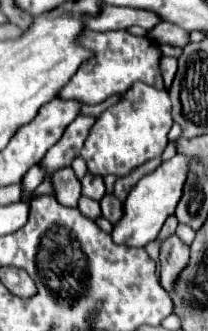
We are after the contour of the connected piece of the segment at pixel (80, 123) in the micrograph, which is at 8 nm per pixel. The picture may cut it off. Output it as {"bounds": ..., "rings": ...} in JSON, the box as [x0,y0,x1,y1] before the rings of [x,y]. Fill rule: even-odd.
{"bounds":[39,116,95,178],"rings":[[[77,116],[63,132],[61,140],[45,154],[45,158],[39,162],[39,166],[43,168],[45,176],[49,178],[53,172],[65,168],[65,166],[71,166],[73,158],[79,156],[81,148],[83,148],[83,142],[89,134],[89,126],[93,126],[95,118],[89,118],[89,116]]]}

